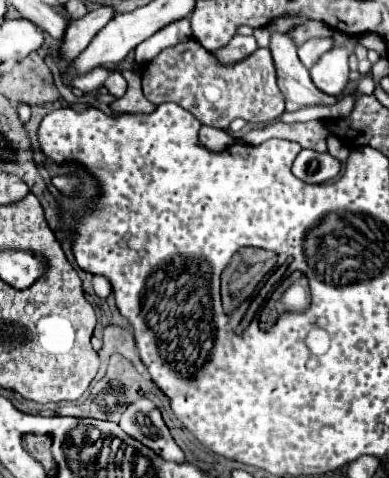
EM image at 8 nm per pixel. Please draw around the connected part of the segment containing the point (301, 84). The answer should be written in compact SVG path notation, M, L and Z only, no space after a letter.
M270 32L270 52L276 64L278 86L286 98L288 112L296 112L314 104L336 104L338 98L318 92L318 88L314 88L308 70L298 60L296 44L286 34Z

